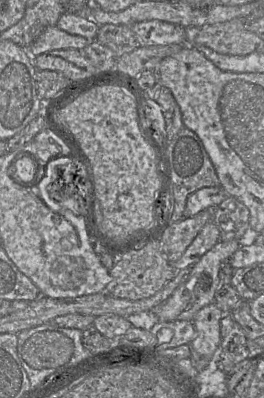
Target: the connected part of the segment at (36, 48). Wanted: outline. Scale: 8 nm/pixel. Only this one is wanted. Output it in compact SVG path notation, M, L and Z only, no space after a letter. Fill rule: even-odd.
M51 26L46 28L27 50L32 57L36 57L52 50L82 50L90 43L82 36L71 35L57 26Z

